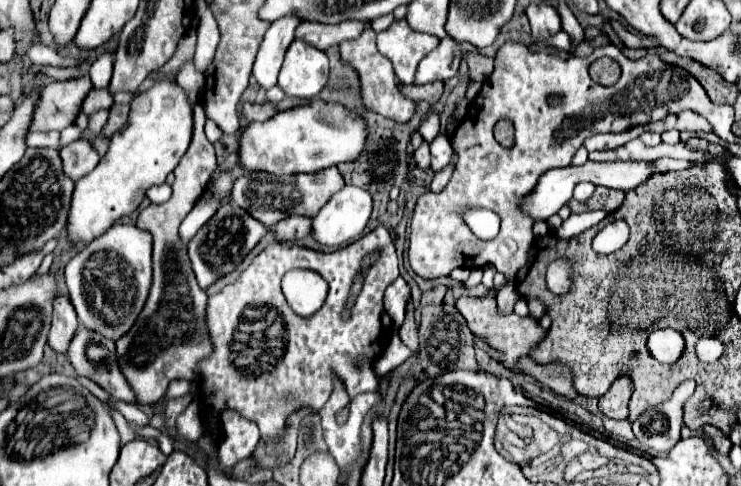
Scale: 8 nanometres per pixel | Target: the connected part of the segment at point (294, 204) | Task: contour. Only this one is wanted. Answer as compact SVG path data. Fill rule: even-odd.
M326 168L322 172L316 174L298 174L298 176L282 176L280 182L276 182L274 174L266 174L266 172L250 172L240 176L234 182L232 194L230 194L230 202L240 206L242 210L250 212L250 216L254 216L254 220L262 222L266 228L270 228L272 224L284 220L286 216L306 216L306 218L314 218L318 214L318 210L344 186L344 178L340 176L338 168ZM254 184L254 186L252 186ZM236 192L246 192L246 194L254 194L254 196L236 196Z

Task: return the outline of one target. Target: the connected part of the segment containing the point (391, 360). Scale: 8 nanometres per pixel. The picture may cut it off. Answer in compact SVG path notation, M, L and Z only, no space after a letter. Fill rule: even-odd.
M394 332L390 336L384 352L374 360L374 372L378 372L378 376L386 376L394 368L398 368L406 358L410 358L410 350L402 344L398 332Z

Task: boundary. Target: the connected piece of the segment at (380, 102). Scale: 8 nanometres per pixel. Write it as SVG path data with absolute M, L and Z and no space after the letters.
M372 28L364 30L362 32L364 36L360 40L354 40L354 42L342 42L340 44L340 60L342 62L348 62L356 74L358 74L358 80L360 80L360 98L362 98L362 104L376 112L376 114L382 114L386 118L392 118L396 122L408 122L414 112L416 112L416 102L414 100L408 100L400 88L398 88L398 78L394 74L394 68L390 64L388 58L384 58L378 50L376 50L376 32Z

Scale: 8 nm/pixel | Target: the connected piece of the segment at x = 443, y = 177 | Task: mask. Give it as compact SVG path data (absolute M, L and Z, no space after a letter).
M454 152L454 156L453 156L452 163L450 164L450 166L446 166L444 170L441 170L440 172L435 173L433 180L430 184L431 191L438 193L444 189L444 187L446 186L446 184L449 182L451 178L451 175L454 170L454 165L457 162L457 160L458 160L458 156Z

